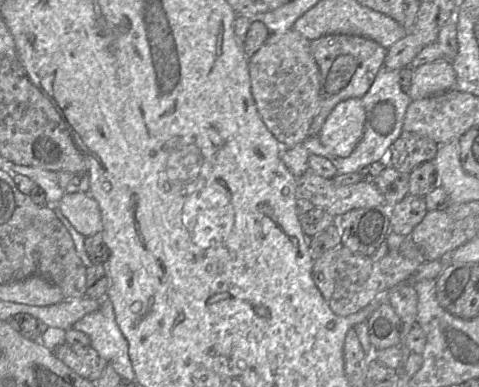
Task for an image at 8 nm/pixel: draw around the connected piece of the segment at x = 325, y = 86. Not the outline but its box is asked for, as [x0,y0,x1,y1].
[309,34,387,136]

